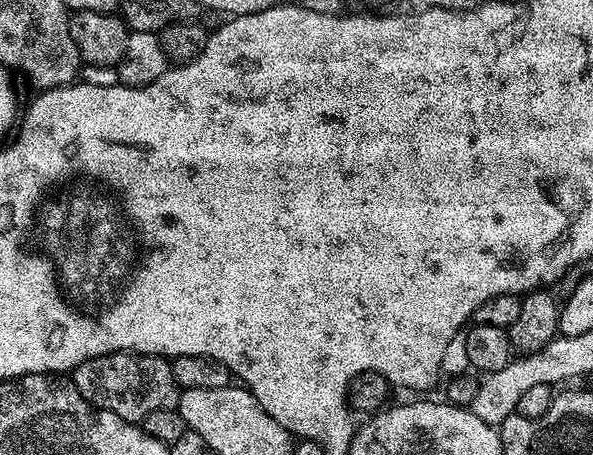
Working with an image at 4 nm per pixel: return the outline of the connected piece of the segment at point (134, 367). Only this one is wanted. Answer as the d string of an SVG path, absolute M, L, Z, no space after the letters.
M118 351L89 358L71 371L70 381L80 396L95 409L110 411L126 422L140 424L152 412L177 407L182 390L175 382L170 363L162 355L137 355L129 351Z

